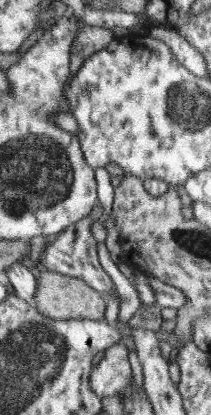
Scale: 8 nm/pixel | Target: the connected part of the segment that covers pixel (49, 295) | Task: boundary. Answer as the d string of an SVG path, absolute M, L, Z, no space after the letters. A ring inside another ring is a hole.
M45 269L39 278L39 291L34 303L47 316L57 320L102 320L106 311L104 296L87 285L86 280Z

